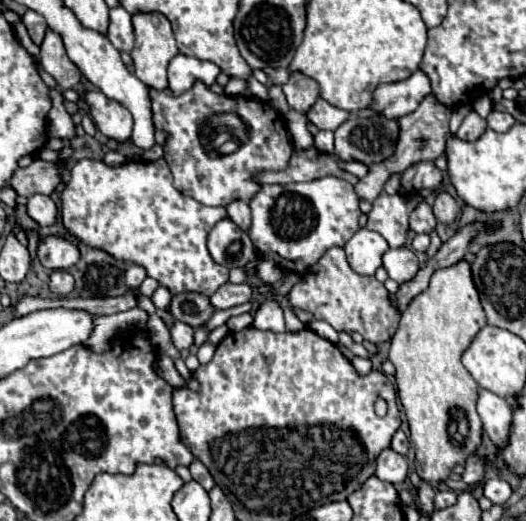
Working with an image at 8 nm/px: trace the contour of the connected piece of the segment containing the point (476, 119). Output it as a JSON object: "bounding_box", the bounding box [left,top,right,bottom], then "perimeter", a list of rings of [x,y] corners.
{"bounding_box":[457,111,487,141],"perimeter":[[[471,111],[463,119],[463,123],[461,123],[459,131],[457,131],[457,137],[463,139],[463,141],[477,141],[483,135],[485,129],[487,129],[487,121],[483,117],[479,117],[475,111]]]}

